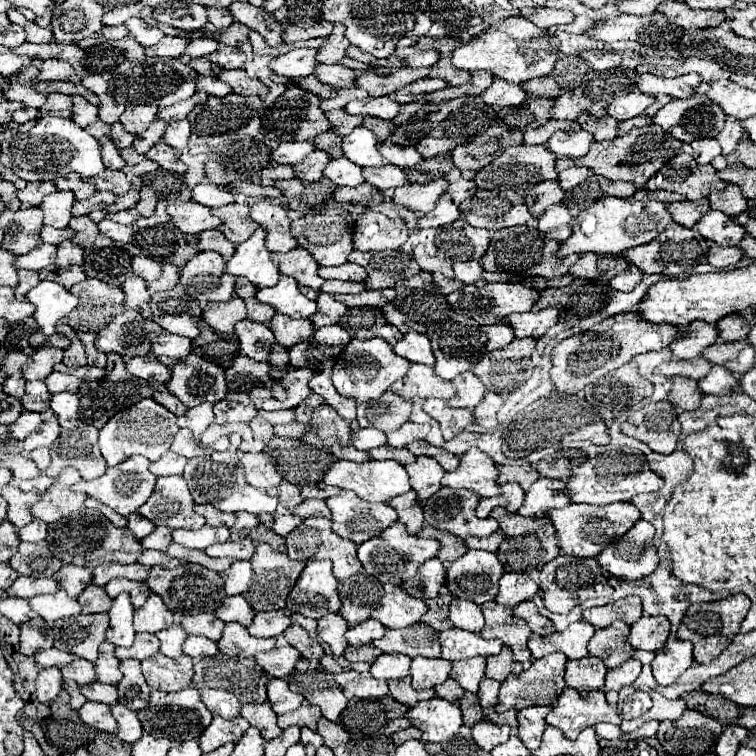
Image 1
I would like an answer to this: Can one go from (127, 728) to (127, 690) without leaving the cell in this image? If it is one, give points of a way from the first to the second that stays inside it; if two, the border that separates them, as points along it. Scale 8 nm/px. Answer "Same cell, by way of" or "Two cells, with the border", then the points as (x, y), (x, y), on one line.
Two cells, with the border (117, 704), (125, 705), (125, 708), (137, 712)

